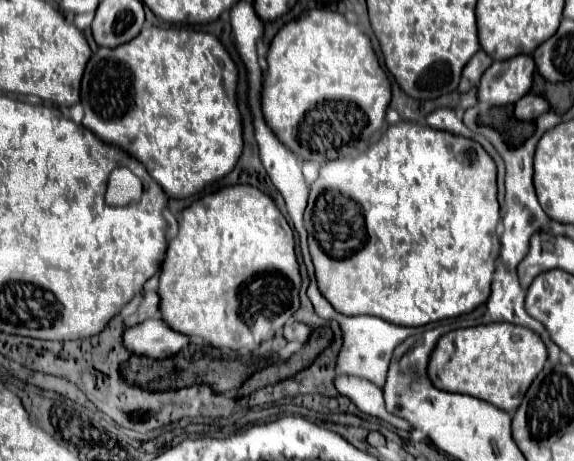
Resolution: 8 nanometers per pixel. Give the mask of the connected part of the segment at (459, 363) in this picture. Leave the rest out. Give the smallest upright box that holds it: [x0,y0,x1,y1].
[429,323,547,413]

